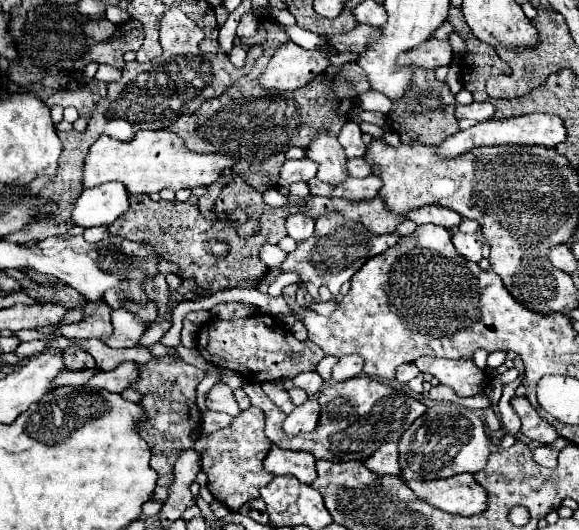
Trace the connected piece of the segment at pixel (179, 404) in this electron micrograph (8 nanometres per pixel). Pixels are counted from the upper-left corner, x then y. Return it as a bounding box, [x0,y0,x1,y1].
[134,355,206,501]

